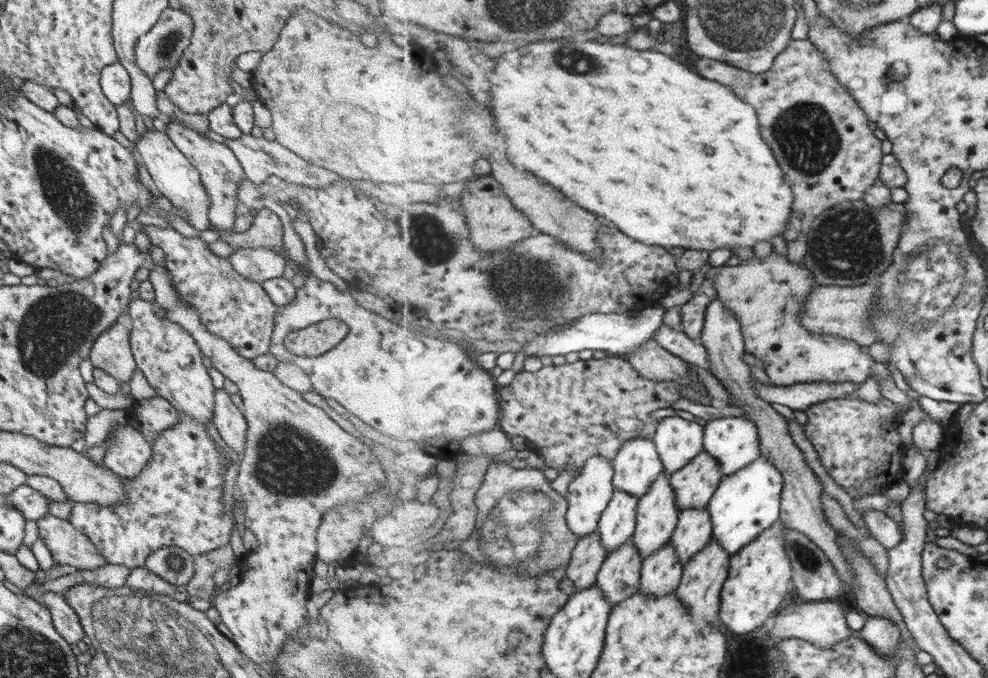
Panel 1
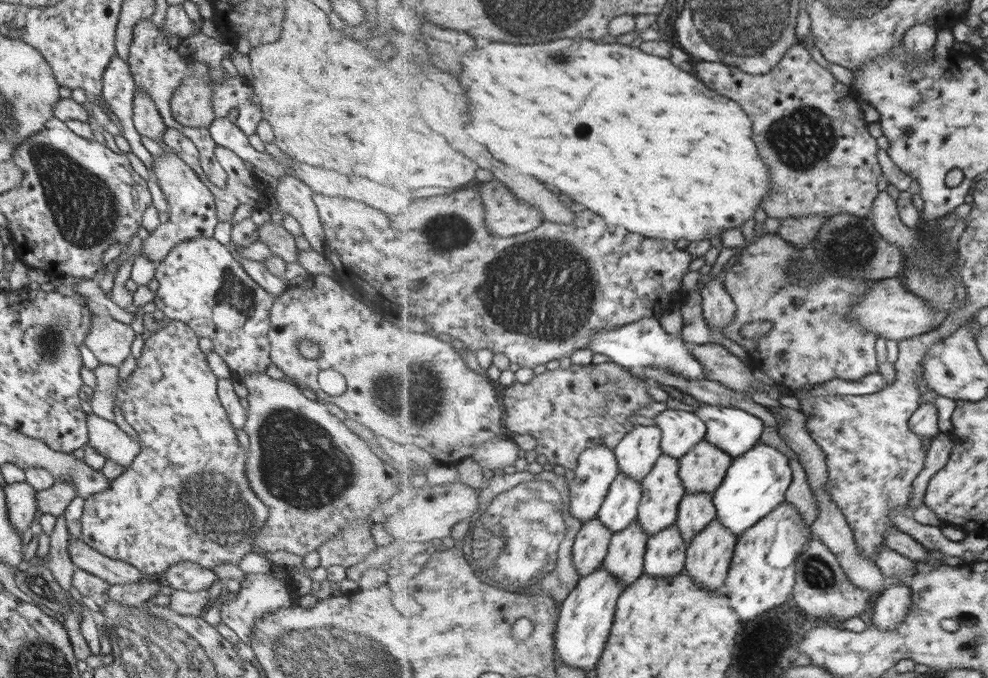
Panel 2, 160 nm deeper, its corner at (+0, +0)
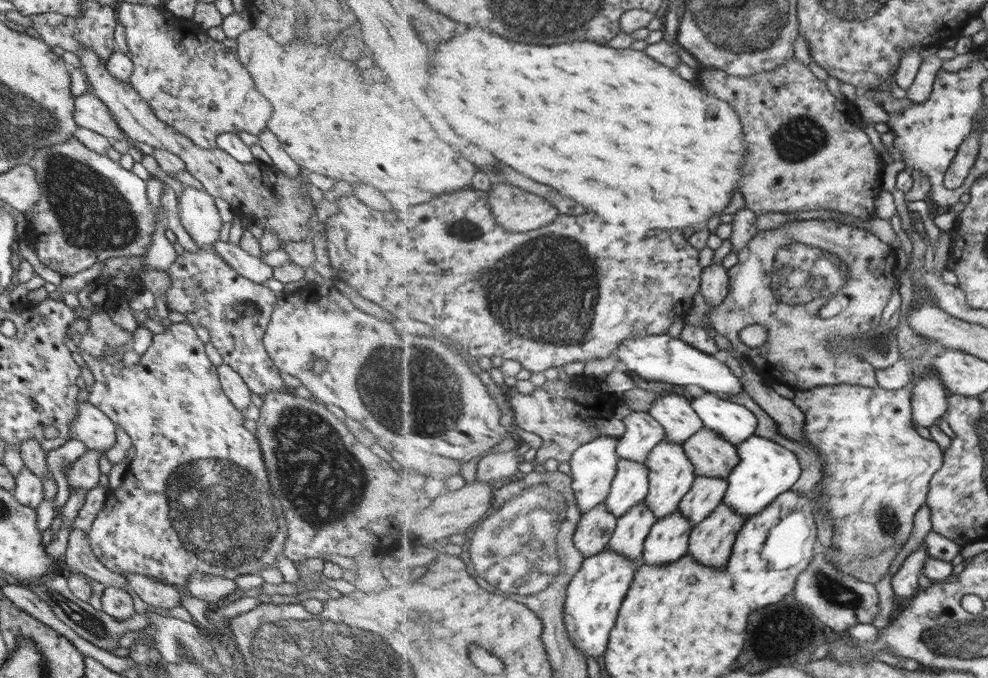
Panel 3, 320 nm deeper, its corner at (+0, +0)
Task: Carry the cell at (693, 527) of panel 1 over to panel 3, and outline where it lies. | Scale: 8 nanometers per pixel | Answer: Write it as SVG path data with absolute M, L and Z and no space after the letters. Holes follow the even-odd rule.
M700 476L681 501L680 511L697 526L722 503L729 481L726 478Z

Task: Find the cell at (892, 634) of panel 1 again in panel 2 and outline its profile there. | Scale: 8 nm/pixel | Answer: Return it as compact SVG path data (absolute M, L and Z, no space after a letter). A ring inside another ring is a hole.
M893 583L878 598L872 625L879 630L897 630L907 620L913 607L913 591L909 583Z

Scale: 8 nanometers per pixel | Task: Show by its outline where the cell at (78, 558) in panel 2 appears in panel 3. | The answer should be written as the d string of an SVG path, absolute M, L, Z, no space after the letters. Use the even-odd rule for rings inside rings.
M124 572L123 576L128 580L131 592L135 592L138 598L155 608L170 610L179 605L180 598L173 584L161 583L153 578Z

